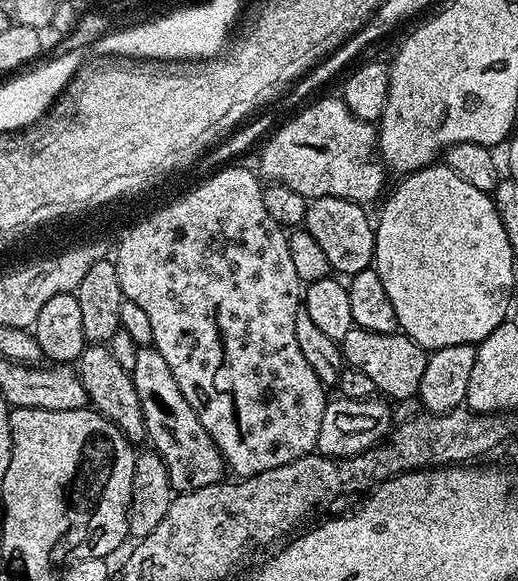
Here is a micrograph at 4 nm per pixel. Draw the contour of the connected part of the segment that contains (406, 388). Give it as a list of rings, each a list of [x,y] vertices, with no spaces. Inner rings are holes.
[[[354,326],[347,330],[347,338],[339,343],[344,363],[359,370],[359,374],[367,374],[367,378],[375,382],[377,392],[382,397],[393,401],[414,399],[417,396],[419,382],[423,382],[423,370],[427,370],[429,358],[426,349],[419,347],[409,336],[400,331],[379,334]]]

